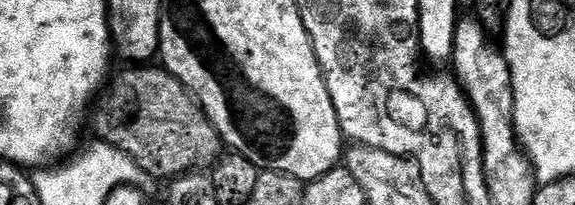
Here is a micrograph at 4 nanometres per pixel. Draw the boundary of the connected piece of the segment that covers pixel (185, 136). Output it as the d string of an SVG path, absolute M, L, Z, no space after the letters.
M146 64L141 68L130 68L134 70L124 71L115 82L113 79L109 83L105 91L106 99L102 103L101 101L97 103L98 111L96 106L92 114L94 130L98 133L95 135L108 145L120 148L128 156L132 156L138 167L153 177L155 174L158 178L173 180L199 168L213 167L224 154L224 143L218 129L210 122L202 103L191 94L179 78L169 74L165 68L153 70L152 67L153 65Z

